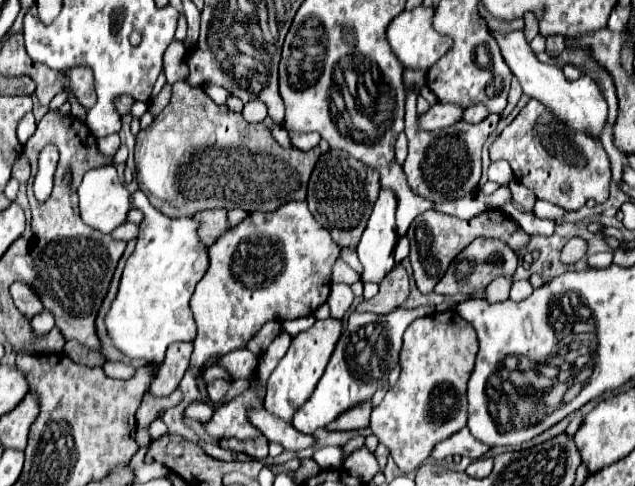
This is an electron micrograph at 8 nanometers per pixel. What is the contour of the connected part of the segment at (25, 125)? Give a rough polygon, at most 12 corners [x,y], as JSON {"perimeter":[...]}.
{"perimeter":[[33,114],[23,116],[17,126],[17,138],[25,142],[35,132]]}

